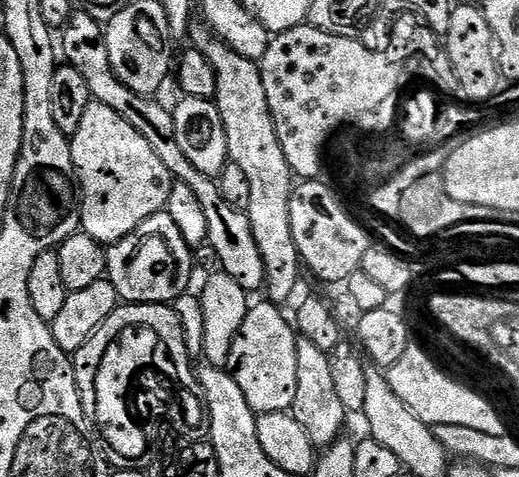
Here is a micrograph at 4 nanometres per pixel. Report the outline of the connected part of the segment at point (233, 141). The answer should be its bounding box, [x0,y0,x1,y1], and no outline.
[190,24,302,304]

